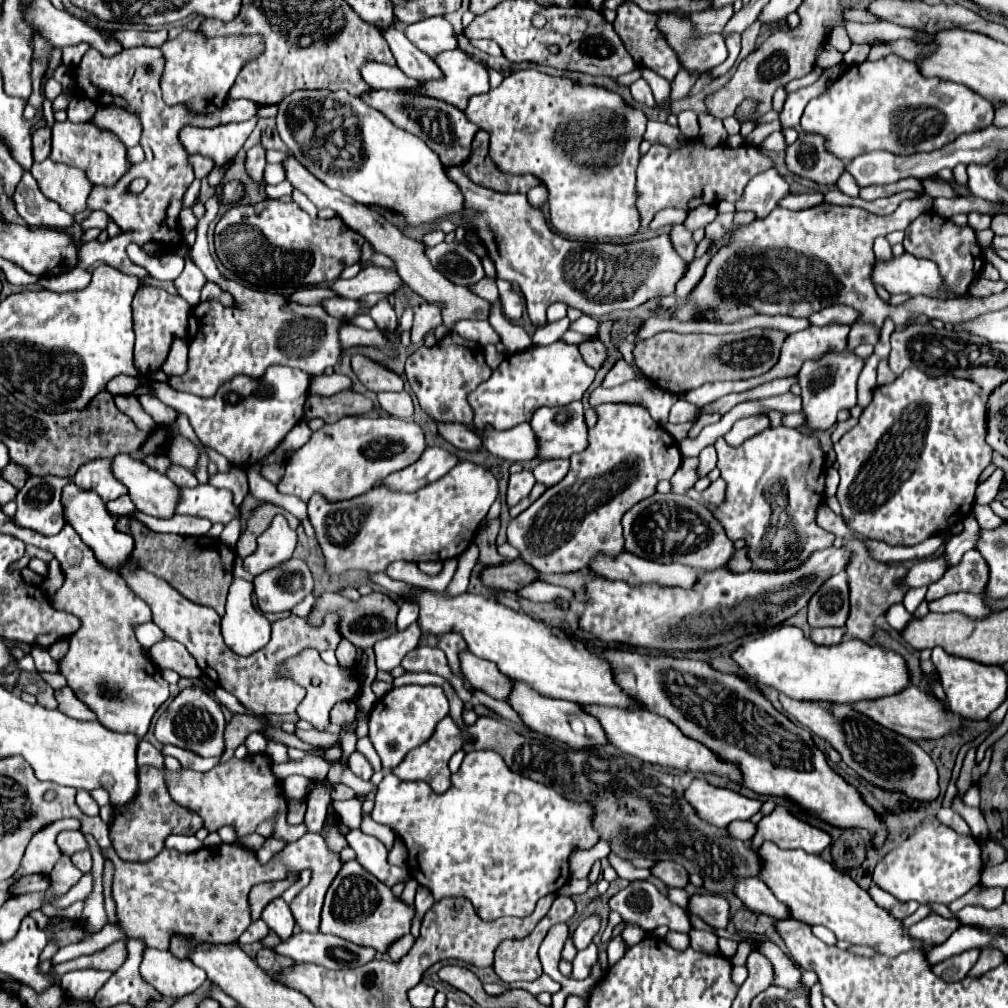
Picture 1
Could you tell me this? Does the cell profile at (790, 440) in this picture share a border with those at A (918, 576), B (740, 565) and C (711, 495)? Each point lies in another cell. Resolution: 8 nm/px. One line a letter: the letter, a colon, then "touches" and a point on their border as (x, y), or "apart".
A: apart
B: touches (749, 556)
C: touches (725, 492)

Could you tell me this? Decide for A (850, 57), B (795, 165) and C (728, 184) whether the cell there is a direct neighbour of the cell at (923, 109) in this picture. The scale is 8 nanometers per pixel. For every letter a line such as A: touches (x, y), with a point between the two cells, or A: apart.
A: touches (856, 64)
B: touches (826, 145)
C: apart

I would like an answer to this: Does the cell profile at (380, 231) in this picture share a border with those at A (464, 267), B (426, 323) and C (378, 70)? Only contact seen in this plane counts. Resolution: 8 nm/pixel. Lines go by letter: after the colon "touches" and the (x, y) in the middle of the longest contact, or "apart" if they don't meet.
A: touches (442, 272)
B: touches (438, 306)
C: apart

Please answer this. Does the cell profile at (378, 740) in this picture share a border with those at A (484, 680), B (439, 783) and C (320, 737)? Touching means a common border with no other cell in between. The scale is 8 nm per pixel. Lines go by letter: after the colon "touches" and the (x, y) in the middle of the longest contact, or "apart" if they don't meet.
A: apart
B: touches (419, 744)
C: apart

